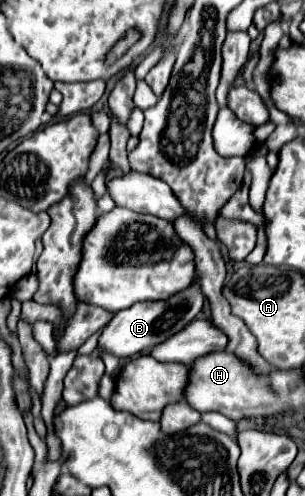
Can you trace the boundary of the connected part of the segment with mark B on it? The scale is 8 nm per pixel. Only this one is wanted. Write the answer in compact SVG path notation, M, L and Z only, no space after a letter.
M195 279L187 289L175 293L173 297L165 299L165 301L139 301L135 305L131 305L129 309L117 311L113 315L113 319L109 321L109 325L105 327L105 331L99 337L99 347L117 357L131 357L139 351L151 349L155 347L155 343L165 341L167 337L175 335L179 329L183 329L187 323L191 323L191 319L197 317L197 313L203 307L203 293L201 293L201 285Z

